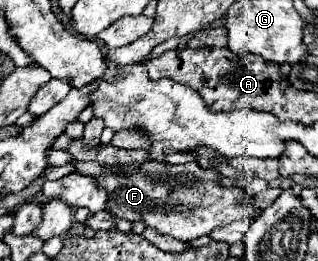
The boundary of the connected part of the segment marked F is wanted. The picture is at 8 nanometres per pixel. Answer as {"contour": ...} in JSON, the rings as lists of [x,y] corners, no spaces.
{"contour":[[[165,161],[111,165],[95,177],[97,187],[105,187],[109,207],[117,217],[131,223],[141,221],[145,227],[153,227],[157,233],[185,243],[201,235],[209,235],[213,229],[225,227],[243,217],[255,219],[259,215],[259,209],[251,203],[251,191],[239,185],[227,187],[219,181],[221,173],[217,169],[203,169],[199,163],[169,165]]]}

